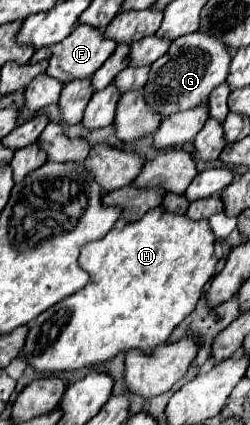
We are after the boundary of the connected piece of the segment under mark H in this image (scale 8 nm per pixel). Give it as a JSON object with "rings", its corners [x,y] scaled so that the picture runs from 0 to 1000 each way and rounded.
{"rings":[[[644,487],[604,492],[572,515],[508,525],[484,539],[444,539],[412,562],[340,576],[316,600],[316,624],[364,647],[356,666],[308,685],[308,694],[252,704],[228,722],[196,722],[180,741],[132,751],[92,816],[100,854],[156,878],[228,878],[436,849],[508,821],[556,821],[572,835],[596,835],[628,812],[660,807],[684,779],[780,727],[812,671],[860,647],[868,614],[852,605],[852,576],[860,558],[836,520],[772,520],[748,506],[692,506]]]}

